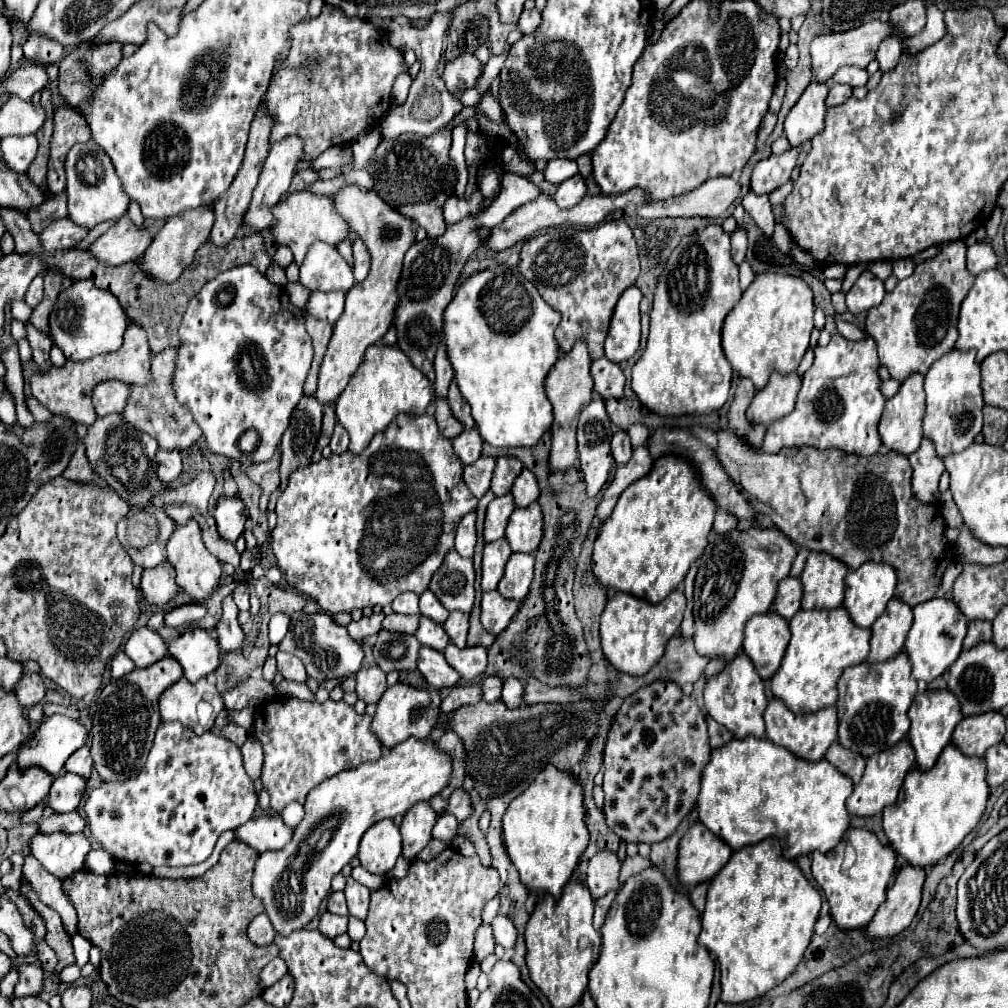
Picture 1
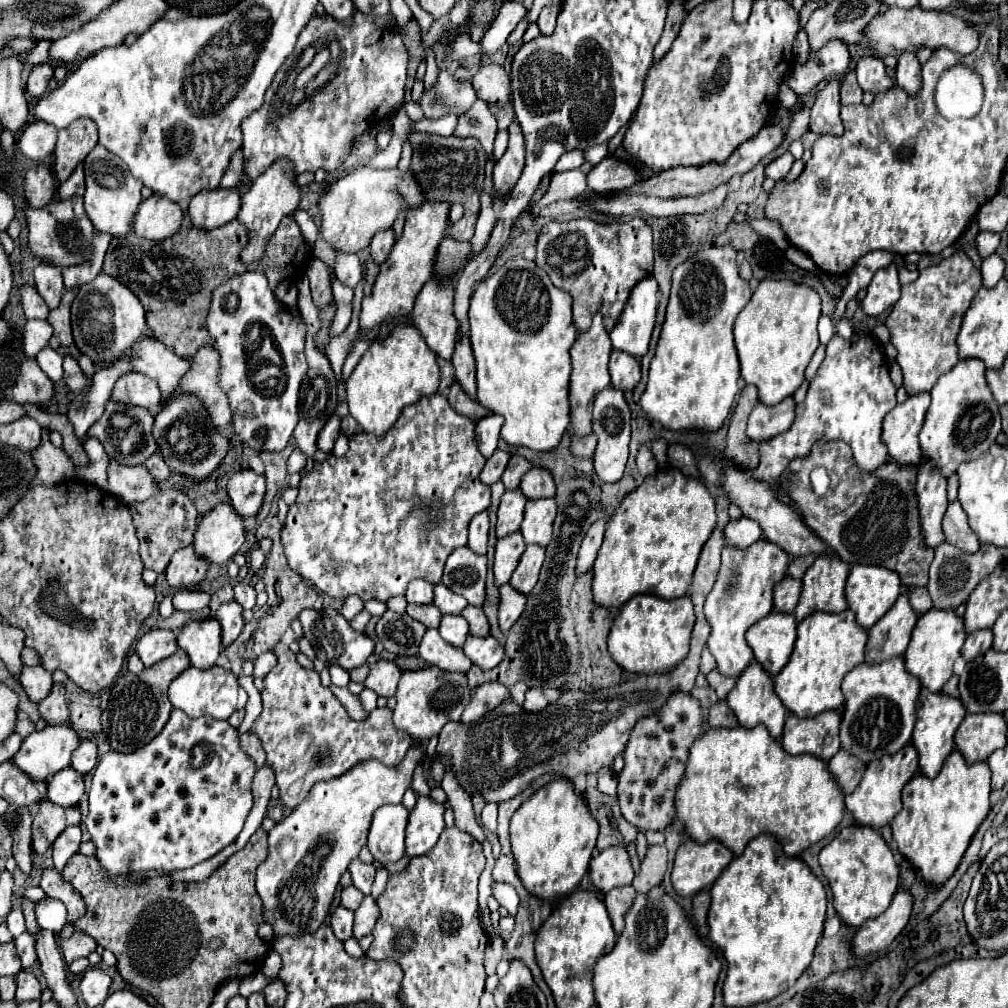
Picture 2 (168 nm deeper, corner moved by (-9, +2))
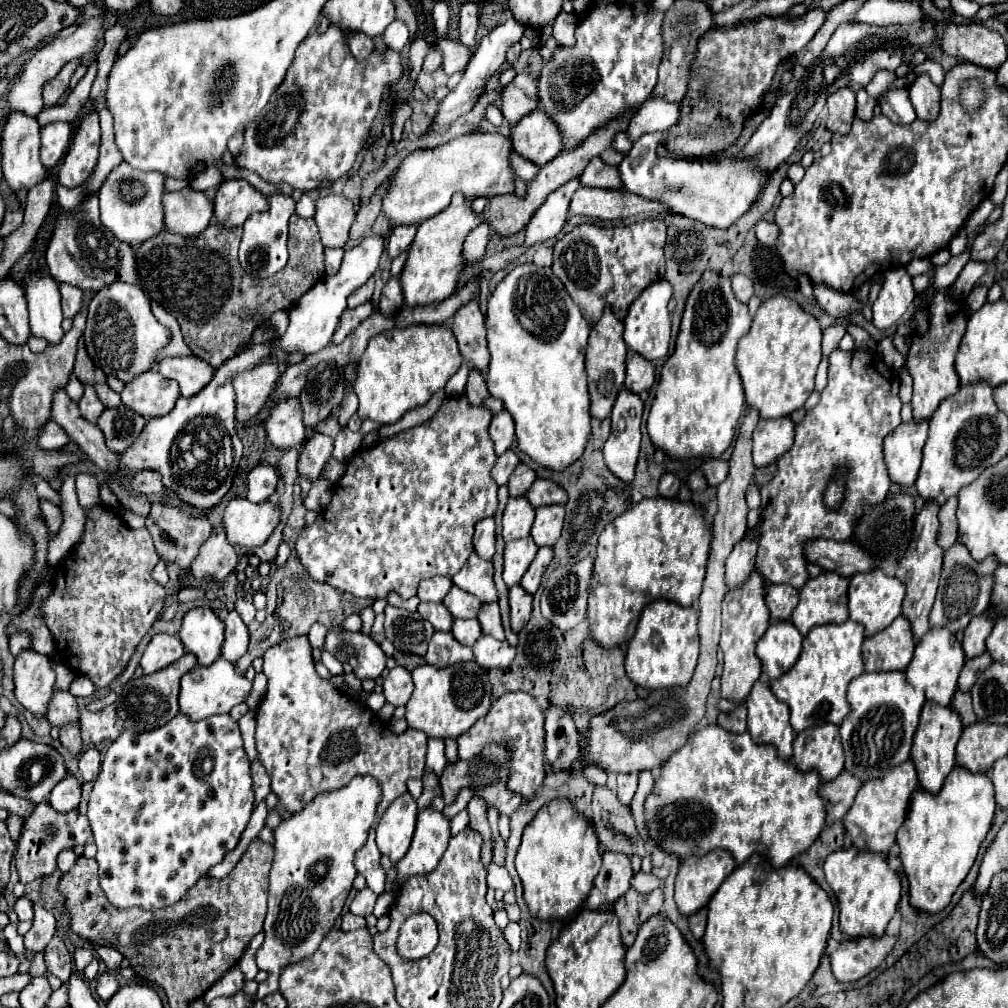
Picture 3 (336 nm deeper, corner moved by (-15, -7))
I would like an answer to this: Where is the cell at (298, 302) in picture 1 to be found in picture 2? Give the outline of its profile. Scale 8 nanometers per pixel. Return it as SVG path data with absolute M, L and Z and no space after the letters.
M314 261L308 271L306 271L308 279L310 279L310 291L312 291L312 299L318 307L324 307L332 301L332 291L330 291L330 279L328 279L328 269L322 261Z

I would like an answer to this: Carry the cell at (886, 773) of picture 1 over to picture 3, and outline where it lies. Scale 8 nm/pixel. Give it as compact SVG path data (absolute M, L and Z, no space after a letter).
M912 760L888 770L888 774L884 774L882 778L864 782L856 794L852 808L842 820L846 828L846 836L852 840L852 844L860 848L860 836L862 836L868 850L886 854L890 846L896 842L896 832L904 822L908 800L916 788L918 788L918 774L916 774Z

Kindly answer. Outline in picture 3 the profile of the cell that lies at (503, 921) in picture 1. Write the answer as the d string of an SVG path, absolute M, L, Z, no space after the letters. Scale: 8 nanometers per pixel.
M490 864L488 866L488 886L494 886L494 888L500 888L504 892L508 892L514 884L512 884L512 878L508 876L508 870L504 866L498 866L498 864Z

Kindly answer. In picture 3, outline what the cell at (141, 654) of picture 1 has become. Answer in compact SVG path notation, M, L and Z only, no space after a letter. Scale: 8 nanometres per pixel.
M154 634L142 654L140 666L144 668L144 674L152 674L152 672L162 670L168 664L176 662L182 654L184 654L184 646L178 636Z

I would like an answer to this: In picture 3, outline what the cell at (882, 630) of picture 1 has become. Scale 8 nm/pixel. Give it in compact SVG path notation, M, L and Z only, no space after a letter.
M904 616L896 618L892 626L866 638L862 644L862 658L868 672L882 670L906 670L914 654L914 638L910 624Z

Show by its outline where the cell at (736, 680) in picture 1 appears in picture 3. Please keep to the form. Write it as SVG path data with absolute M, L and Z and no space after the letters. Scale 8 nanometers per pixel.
M758 680L746 698L748 704L748 732L754 742L774 744L782 760L792 758L794 730L790 726L790 710L778 700L766 680Z

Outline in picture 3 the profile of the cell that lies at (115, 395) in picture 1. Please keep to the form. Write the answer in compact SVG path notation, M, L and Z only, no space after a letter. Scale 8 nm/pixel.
M154 370L140 374L122 390L122 404L144 418L168 414L178 398L180 386Z

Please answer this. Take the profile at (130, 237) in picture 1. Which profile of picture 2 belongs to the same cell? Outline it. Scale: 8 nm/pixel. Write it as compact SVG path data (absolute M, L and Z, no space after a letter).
M150 195L138 207L130 233L136 237L148 237L150 241L162 241L180 229L182 219L184 211L180 205L168 201L166 197Z

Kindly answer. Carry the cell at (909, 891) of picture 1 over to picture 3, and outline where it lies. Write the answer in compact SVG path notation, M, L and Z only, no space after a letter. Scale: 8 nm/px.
M892 936L882 938L844 938L834 946L830 952L830 966L832 974L840 982L854 982L878 968L878 964L886 958L886 954L894 946Z

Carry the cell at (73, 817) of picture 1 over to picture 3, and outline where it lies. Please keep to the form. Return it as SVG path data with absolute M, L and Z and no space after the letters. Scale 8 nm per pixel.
M48 802L38 804L34 808L34 812L28 816L28 820L24 822L24 828L22 828L22 834L20 834L20 840L18 840L16 870L18 870L20 882L28 884L36 878L50 876L56 870L56 856L62 850L74 850L76 854L82 854L90 836L92 836L90 822L78 810L56 812Z

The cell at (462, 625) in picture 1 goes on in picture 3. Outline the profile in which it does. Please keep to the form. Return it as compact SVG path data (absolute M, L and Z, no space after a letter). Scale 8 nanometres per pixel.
M498 602L484 604L480 614L478 614L478 620L480 620L480 626L482 626L484 634L490 634L498 640L504 640L504 628L502 628L502 620L500 620Z

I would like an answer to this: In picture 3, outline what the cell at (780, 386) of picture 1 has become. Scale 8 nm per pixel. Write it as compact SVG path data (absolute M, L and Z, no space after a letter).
M784 416L776 420L760 420L754 430L754 466L764 468L792 446L794 422Z

